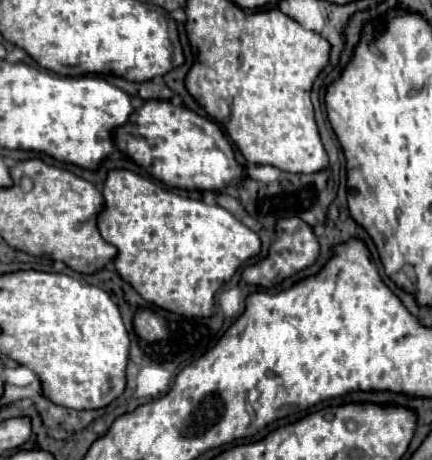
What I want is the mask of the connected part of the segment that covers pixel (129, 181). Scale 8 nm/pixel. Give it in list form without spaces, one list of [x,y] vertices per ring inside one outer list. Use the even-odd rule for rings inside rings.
[[[109,171],[105,187],[105,209],[97,217],[103,239],[119,249],[115,267],[119,275],[135,287],[135,291],[161,309],[185,317],[211,317],[215,311],[215,293],[231,281],[235,271],[261,253],[261,239],[237,217],[219,205],[207,205],[189,197],[181,197],[169,189],[157,187],[153,181],[127,171]]]

